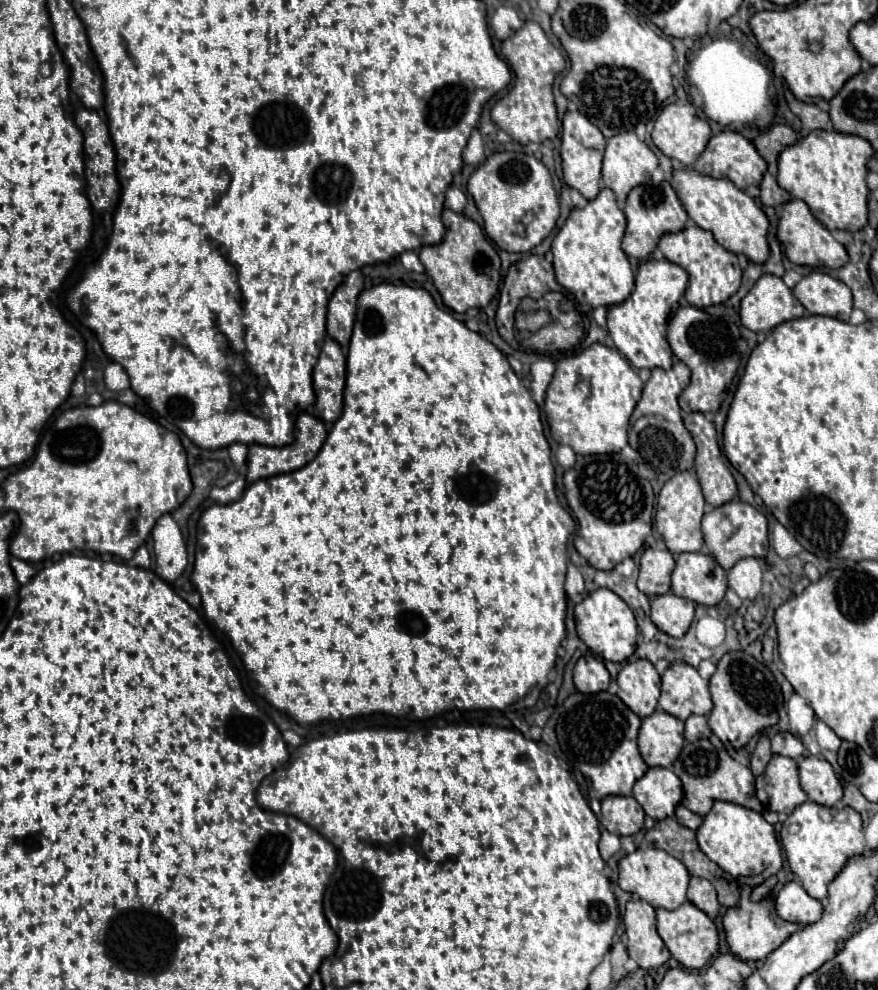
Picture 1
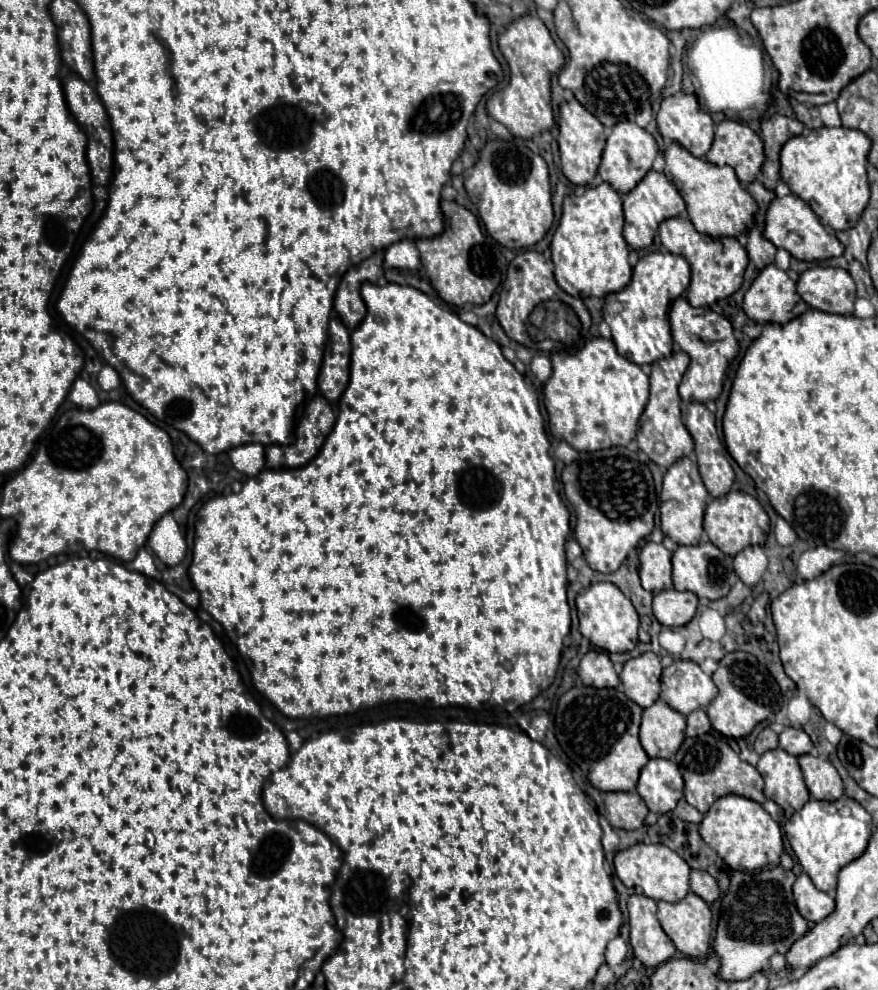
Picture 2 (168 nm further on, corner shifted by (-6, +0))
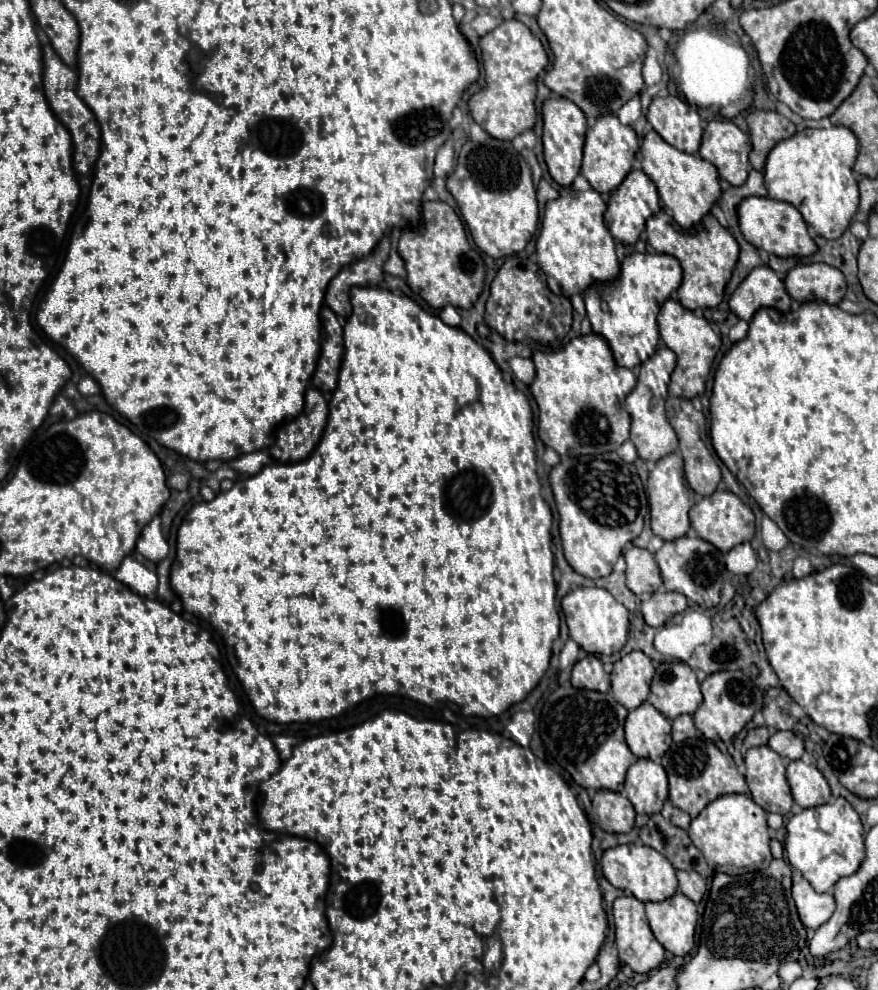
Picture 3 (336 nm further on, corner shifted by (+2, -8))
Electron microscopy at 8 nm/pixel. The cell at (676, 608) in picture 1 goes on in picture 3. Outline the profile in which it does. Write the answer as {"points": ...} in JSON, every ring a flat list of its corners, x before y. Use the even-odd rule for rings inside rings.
{"points":[[658,590,650,596,650,600,642,602,640,612,642,612,648,626,660,628,666,624,666,620,670,620,674,614,678,614,686,608,688,608,688,600,684,594]]}

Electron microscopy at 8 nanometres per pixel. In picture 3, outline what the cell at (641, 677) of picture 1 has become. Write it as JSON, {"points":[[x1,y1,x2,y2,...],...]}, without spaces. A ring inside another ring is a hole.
{"points":[[634,650,614,662,610,676,612,676,614,698,624,708,634,710,648,698,654,666,644,652]]}

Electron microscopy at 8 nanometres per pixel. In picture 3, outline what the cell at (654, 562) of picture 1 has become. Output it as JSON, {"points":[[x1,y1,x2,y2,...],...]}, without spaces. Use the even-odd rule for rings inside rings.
{"points":[[628,548,626,550,626,584,634,594,652,594,656,590,660,590,662,586,662,576,660,576,660,568,654,560,654,554,650,554,644,548]]}

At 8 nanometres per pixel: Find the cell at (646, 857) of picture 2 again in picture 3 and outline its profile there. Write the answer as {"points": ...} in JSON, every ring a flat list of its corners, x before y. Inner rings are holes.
{"points":[[632,842,632,844,620,844,614,848,608,848,602,858,602,872,606,876,606,880,624,890,624,892,632,892,638,900,642,902,660,902,670,898,676,888,678,888,678,880,676,880,676,870,672,868,672,864,654,848,650,846,642,846,640,842]]}

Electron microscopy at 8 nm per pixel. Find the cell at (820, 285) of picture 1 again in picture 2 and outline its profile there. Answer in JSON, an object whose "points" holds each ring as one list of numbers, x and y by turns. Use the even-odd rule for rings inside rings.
{"points":[[814,266,802,272,798,278,798,294,810,308,842,316,854,314,856,284,842,268]]}

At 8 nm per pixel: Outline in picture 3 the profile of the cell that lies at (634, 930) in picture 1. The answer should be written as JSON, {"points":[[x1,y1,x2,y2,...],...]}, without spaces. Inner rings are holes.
{"points":[[620,896,614,900,614,922,616,922,616,946,618,956,624,964,628,964,634,972,646,974,654,968,658,968,664,962,664,946,654,938,646,914,644,914,644,902,636,900,634,896]]}

